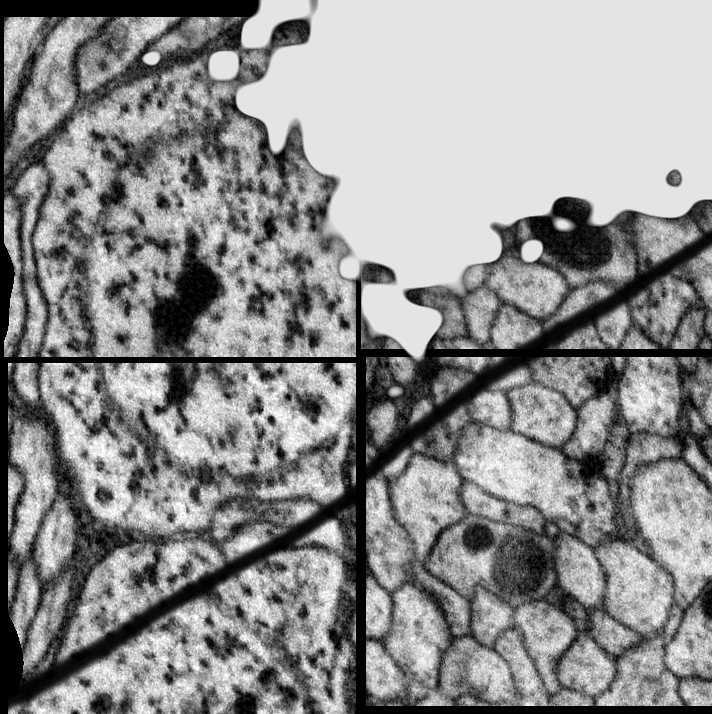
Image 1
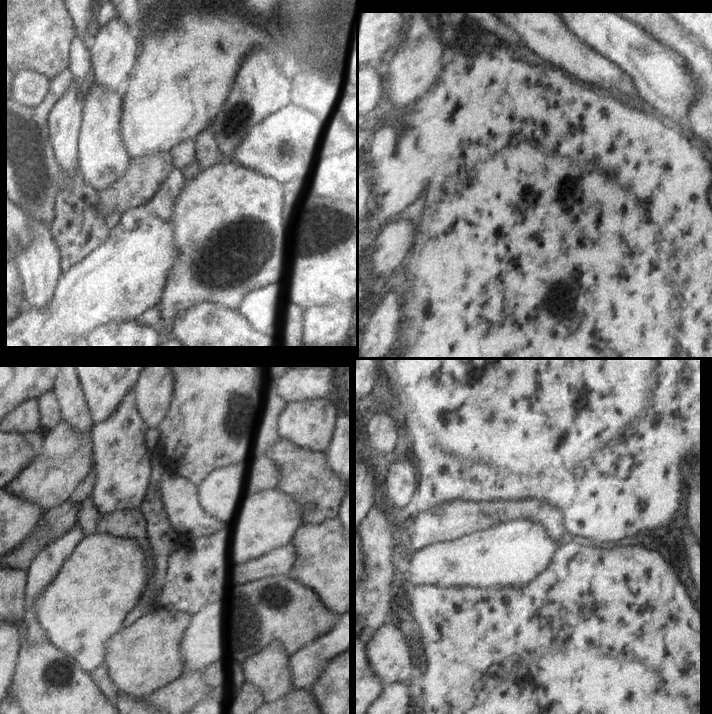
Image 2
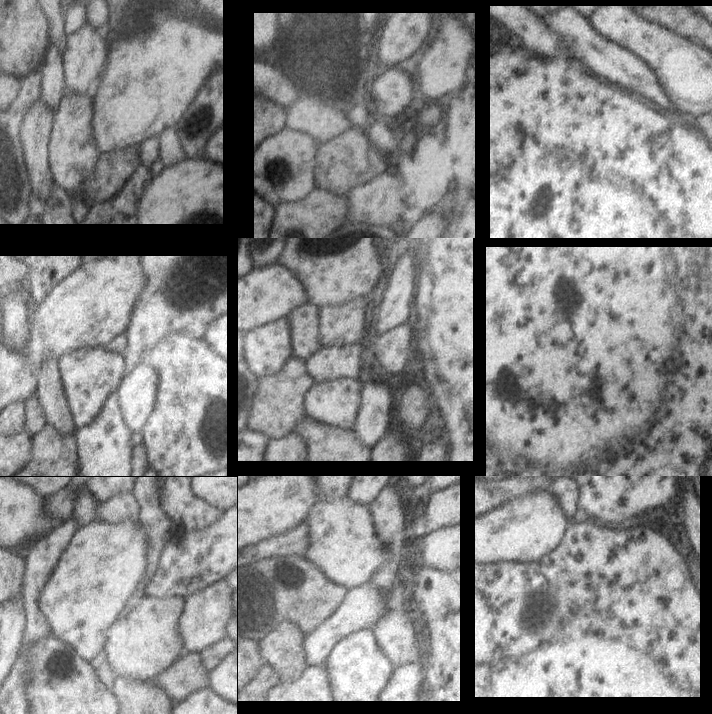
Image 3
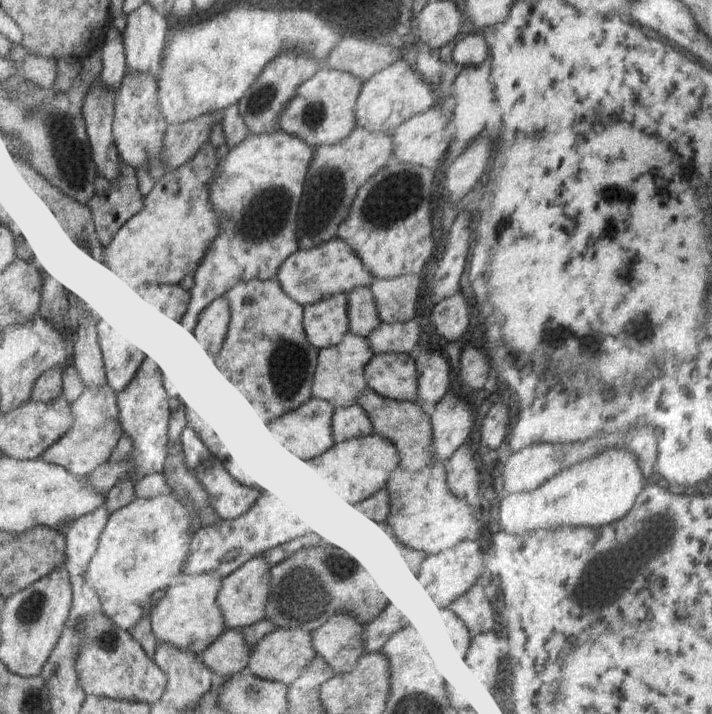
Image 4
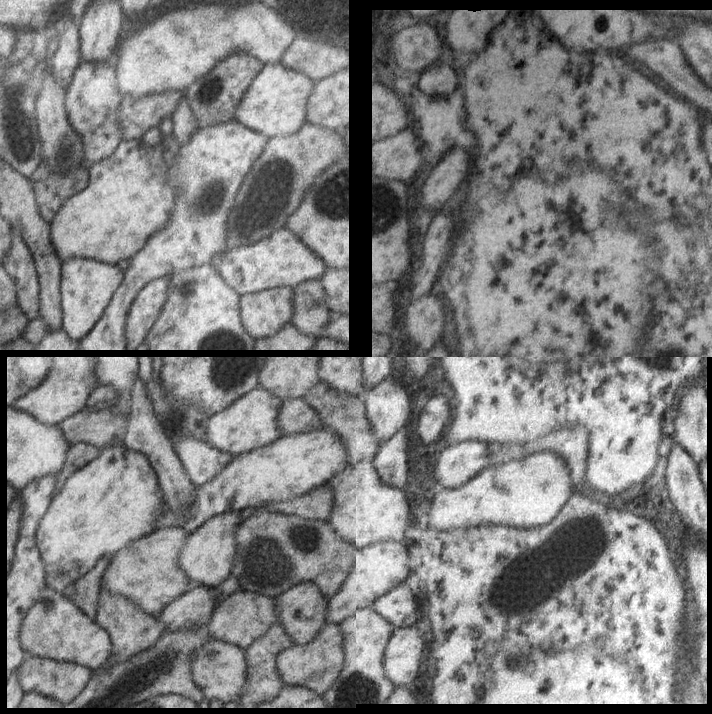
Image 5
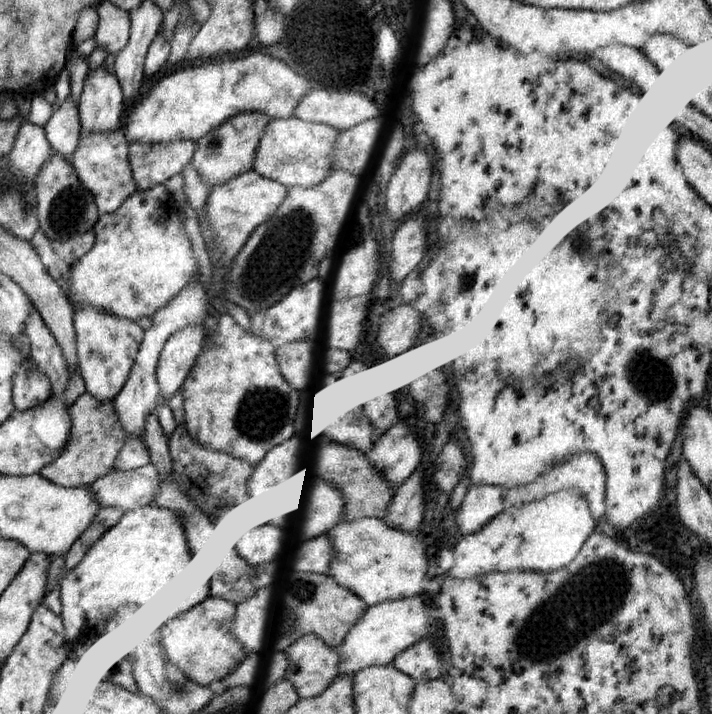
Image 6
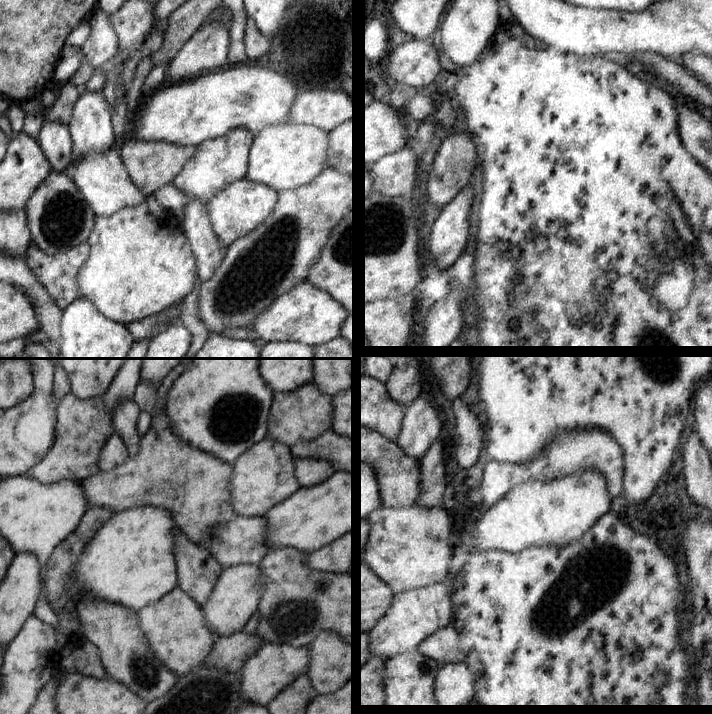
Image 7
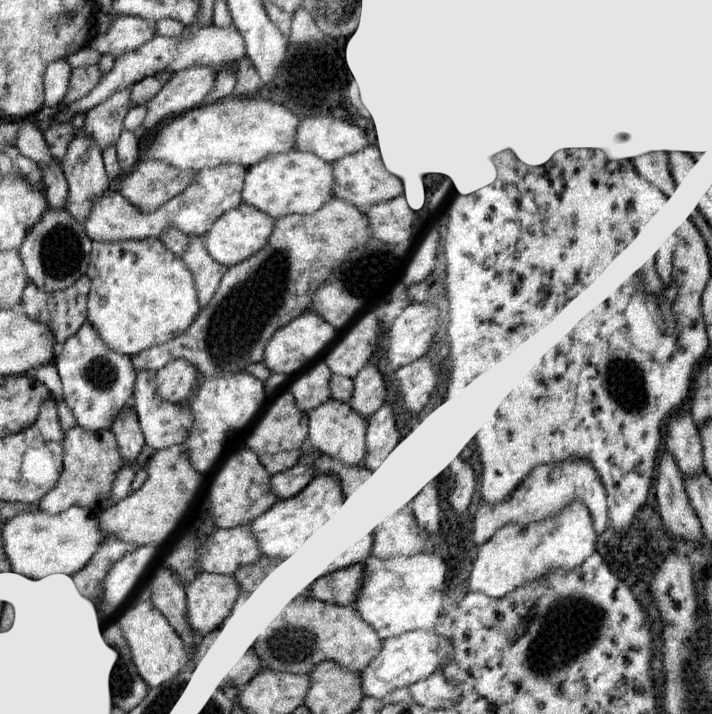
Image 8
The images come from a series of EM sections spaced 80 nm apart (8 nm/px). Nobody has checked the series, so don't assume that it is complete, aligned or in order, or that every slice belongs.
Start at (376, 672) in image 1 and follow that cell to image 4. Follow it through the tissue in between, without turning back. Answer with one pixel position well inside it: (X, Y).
(481, 669)

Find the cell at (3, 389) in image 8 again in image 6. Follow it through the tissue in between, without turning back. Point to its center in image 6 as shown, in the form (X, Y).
(31, 387)

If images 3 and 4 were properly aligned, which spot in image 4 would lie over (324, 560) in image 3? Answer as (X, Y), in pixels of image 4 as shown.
(398, 528)

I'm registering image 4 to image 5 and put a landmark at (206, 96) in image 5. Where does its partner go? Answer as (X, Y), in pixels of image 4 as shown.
(256, 110)

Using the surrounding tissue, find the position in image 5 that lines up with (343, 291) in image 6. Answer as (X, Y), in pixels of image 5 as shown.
(384, 273)

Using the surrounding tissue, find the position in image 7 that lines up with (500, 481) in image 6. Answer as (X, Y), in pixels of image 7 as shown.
(511, 464)

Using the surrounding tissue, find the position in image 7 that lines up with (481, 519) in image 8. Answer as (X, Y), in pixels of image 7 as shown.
(494, 470)

